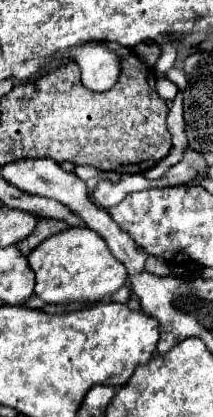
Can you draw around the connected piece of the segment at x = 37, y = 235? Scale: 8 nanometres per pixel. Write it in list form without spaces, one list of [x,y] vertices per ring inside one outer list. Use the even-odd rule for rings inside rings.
[[[42,218],[42,220],[38,220],[38,224],[36,224],[36,228],[34,228],[34,232],[26,238],[26,240],[22,240],[22,242],[18,242],[18,246],[20,246],[20,250],[28,256],[42,240],[46,240],[48,236],[52,236],[52,234],[58,234],[58,232],[62,232],[62,230],[66,230],[68,228],[68,224],[64,222],[64,220],[54,220],[54,218]]]

